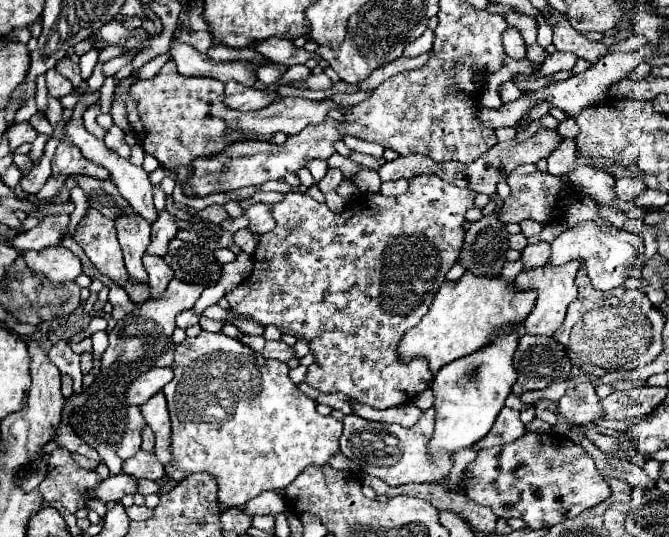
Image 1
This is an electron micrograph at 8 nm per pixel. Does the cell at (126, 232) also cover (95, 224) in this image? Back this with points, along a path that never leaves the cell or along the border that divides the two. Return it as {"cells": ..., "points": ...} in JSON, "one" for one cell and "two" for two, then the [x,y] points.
{"cells":"two","points":[[115,221],[117,227],[117,238],[119,239],[119,244],[122,248],[122,253],[124,256],[124,265],[128,272],[128,280]]}

